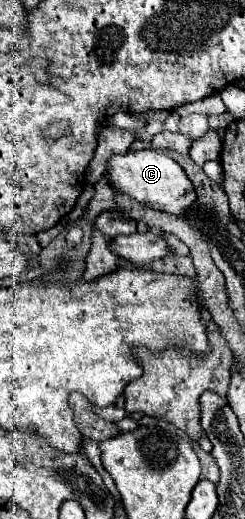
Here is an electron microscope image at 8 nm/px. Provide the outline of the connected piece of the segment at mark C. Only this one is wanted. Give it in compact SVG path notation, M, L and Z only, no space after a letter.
M161 150L115 154L107 162L107 176L113 188L119 188L123 194L129 194L133 200L175 216L187 214L197 200L197 192L191 180L187 178L185 170L169 154Z

